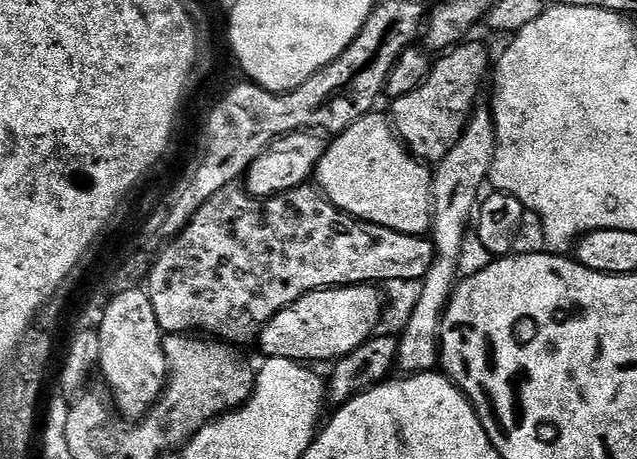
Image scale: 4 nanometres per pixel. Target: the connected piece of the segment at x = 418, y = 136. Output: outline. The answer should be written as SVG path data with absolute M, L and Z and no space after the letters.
M466 41L442 54L434 62L433 72L422 87L415 89L415 93L407 93L407 97L392 100L394 131L408 147L409 154L416 155L426 164L436 165L451 153L478 106L477 94L481 91L485 74L486 79L490 74L491 59L489 63L489 51L483 44L473 42Z

